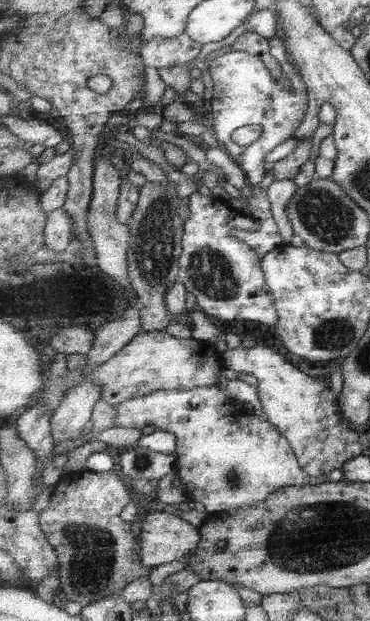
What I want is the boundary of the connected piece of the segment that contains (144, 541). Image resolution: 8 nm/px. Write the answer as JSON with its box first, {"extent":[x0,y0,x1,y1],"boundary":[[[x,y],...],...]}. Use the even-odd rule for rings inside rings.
{"extent":[138,510,201,569],"boundary":[[[172,510],[154,511],[146,515],[140,524],[141,533],[138,536],[141,557],[141,563],[152,569],[159,565],[166,565],[172,561],[180,561],[190,554],[191,551],[198,549],[201,543],[200,528],[194,527],[186,519],[173,514]]]}

